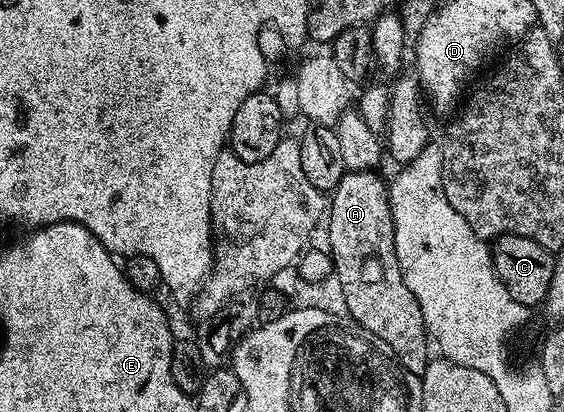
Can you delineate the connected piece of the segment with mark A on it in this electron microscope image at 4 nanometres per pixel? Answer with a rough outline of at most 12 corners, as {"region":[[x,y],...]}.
{"region":[[346,171],[327,250],[348,318],[420,377],[423,309],[397,264],[389,189]]}

